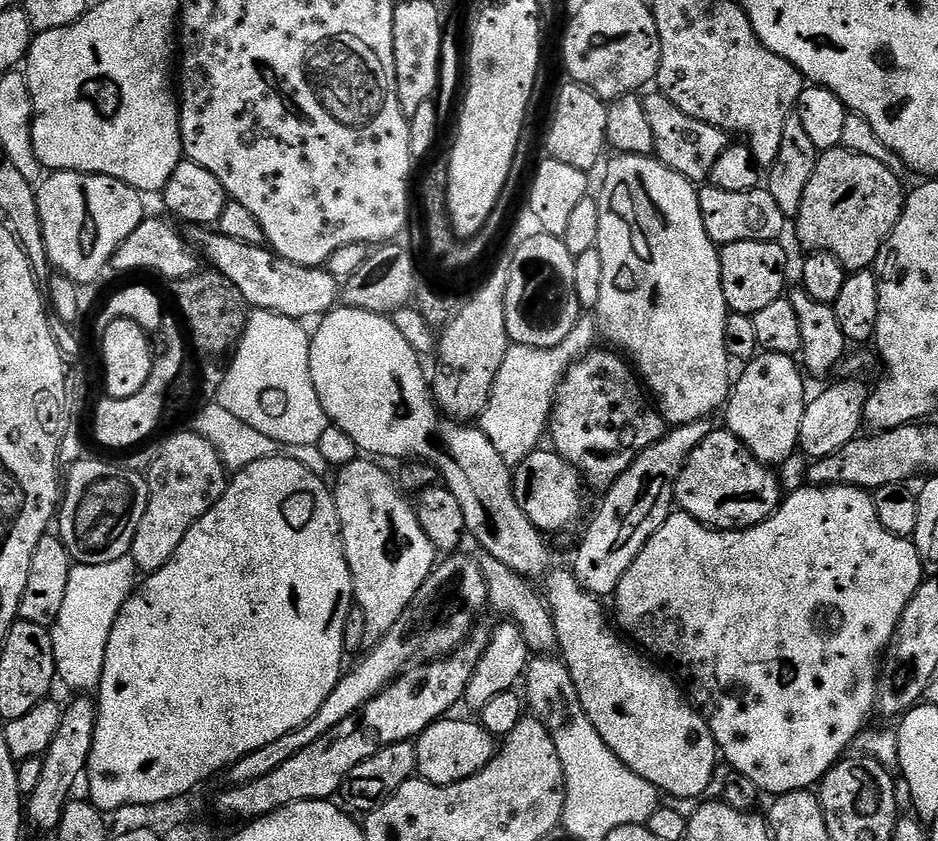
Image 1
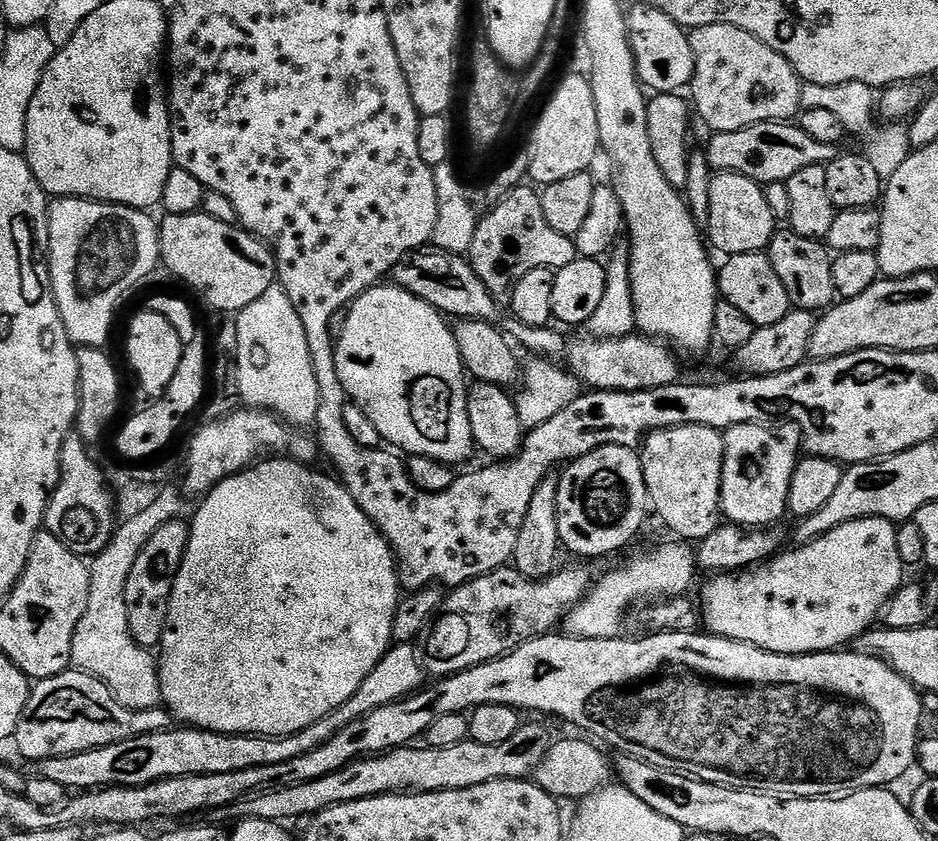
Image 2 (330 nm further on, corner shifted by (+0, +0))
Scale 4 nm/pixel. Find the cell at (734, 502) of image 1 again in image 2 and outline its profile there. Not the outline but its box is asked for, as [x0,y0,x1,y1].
[638,424,724,542]

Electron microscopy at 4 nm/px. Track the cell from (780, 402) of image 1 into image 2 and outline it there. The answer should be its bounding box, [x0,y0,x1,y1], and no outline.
[720,422,802,529]

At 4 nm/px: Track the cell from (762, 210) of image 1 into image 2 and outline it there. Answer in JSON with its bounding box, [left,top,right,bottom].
[706,172,777,257]

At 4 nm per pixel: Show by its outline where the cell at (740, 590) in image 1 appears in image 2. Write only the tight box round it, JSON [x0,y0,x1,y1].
[698,516,906,656]

